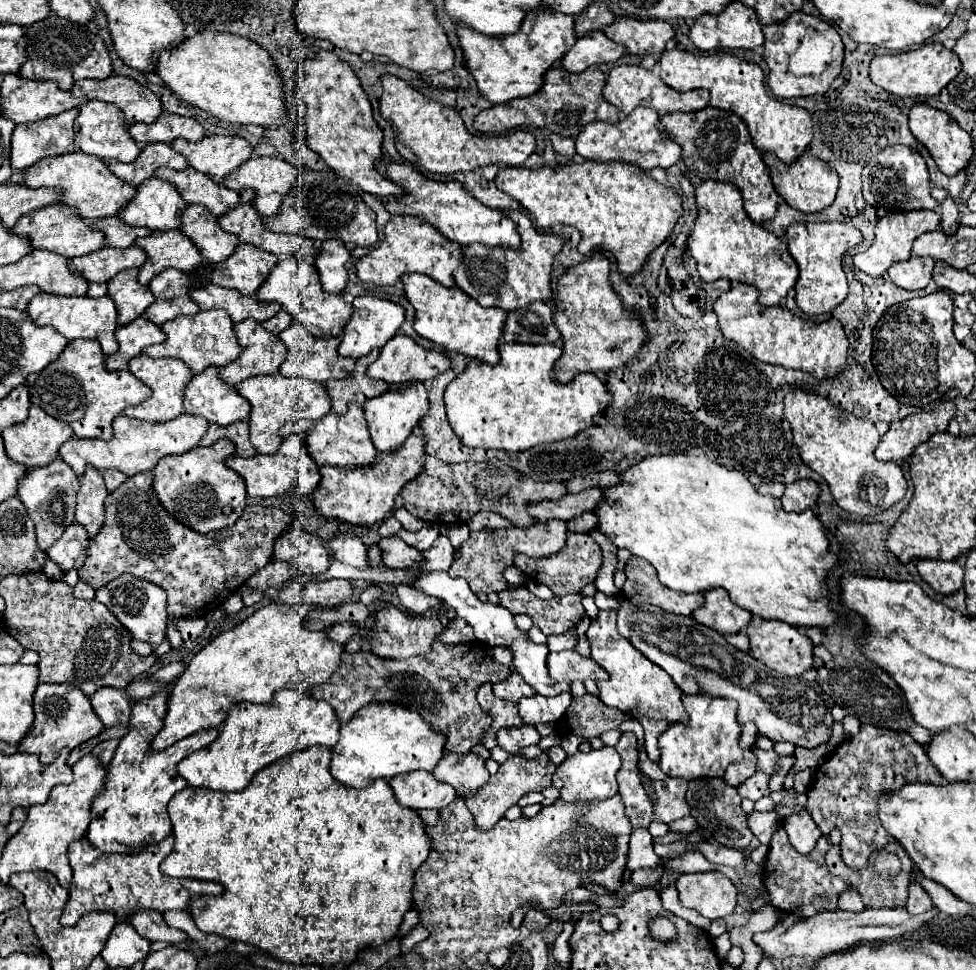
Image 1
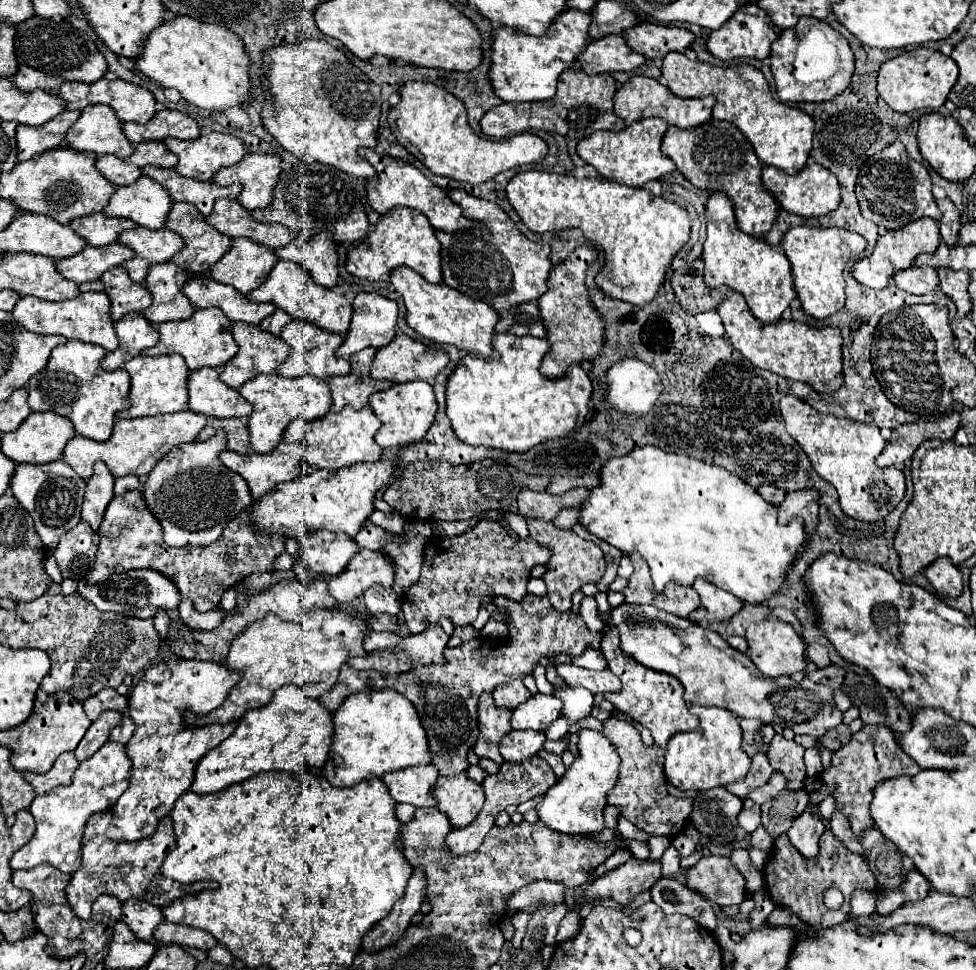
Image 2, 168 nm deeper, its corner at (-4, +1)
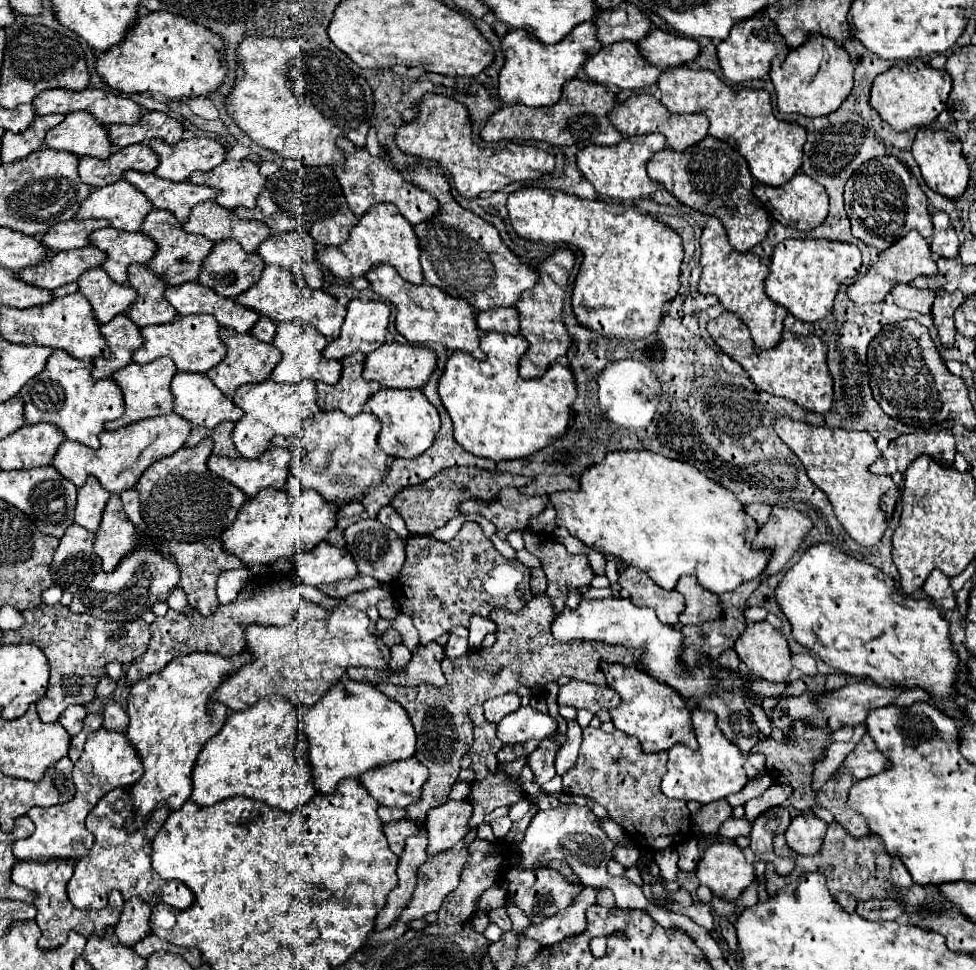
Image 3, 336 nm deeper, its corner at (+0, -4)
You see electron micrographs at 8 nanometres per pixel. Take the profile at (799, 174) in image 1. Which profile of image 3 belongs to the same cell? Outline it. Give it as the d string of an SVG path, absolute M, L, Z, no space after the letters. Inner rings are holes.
M798 172L790 182L774 188L774 186L766 186L766 184L756 184L754 186L754 196L762 202L762 206L766 206L766 212L778 220L780 224L788 226L788 228L796 228L796 230L814 230L816 226L820 226L826 216L828 216L828 194L824 190L822 184L814 182L808 174Z

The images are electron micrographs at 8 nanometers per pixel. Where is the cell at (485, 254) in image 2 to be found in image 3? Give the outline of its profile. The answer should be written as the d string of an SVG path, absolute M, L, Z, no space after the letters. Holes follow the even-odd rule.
M396 166L396 170L400 170L406 176L406 180L432 194L442 206L438 216L414 228L420 240L420 260L428 284L438 286L454 298L466 298L468 304L472 304L476 310L490 310L514 306L520 300L522 292L530 290L538 282L538 272L530 264L520 262L520 258L502 242L498 230L492 224L484 222L474 212L462 208L452 198L450 186L440 168L430 170Z

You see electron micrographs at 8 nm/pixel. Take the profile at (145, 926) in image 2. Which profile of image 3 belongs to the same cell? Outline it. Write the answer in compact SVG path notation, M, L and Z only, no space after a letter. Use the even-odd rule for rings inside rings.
M132 898L124 904L120 920L116 924L116 936L122 944L134 946L150 934L150 906L140 898Z

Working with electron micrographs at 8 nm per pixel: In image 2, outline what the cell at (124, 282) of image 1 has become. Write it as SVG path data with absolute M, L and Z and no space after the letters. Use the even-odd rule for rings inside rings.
M124 267L108 269L106 273L102 273L100 281L104 283L104 291L112 301L110 317L114 321L130 311L142 313L152 303L152 295L146 291L146 287L142 283L134 283Z

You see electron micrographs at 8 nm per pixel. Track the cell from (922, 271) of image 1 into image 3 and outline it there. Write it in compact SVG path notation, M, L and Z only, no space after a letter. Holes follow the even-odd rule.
M898 284L892 290L892 298L900 308L928 314L930 308L932 308L932 302L934 302L934 292L914 288L912 284Z

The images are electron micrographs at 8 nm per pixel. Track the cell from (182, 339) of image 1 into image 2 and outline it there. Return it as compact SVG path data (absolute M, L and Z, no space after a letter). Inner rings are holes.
M208 307L208 309L202 309L202 311L194 311L194 315L184 319L184 321L160 323L158 333L160 333L160 341L154 347L150 347L142 353L144 355L178 353L186 359L186 365L192 371L200 369L200 367L220 367L226 361L230 361L238 351L238 345L232 339L232 323L226 319L226 315L218 307Z

